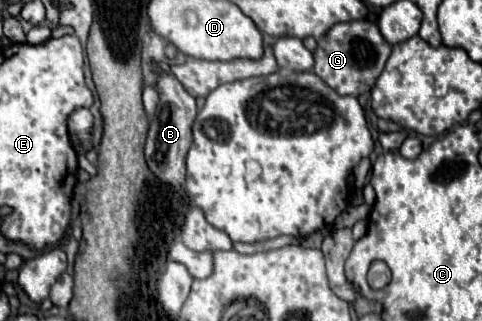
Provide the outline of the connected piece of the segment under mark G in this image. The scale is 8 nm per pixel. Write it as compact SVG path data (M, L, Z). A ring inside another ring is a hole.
M351 20L351 22L339 22L335 24L329 32L325 32L317 40L317 50L313 52L315 58L315 74L327 82L337 94L349 94L349 96L361 96L367 94L373 88L373 82L377 82L377 76L385 68L385 62L391 54L391 44L385 42L385 38L379 32L379 26L369 22L369 20ZM367 40L373 48L373 64L363 66L359 64L361 52L359 52L359 42Z

